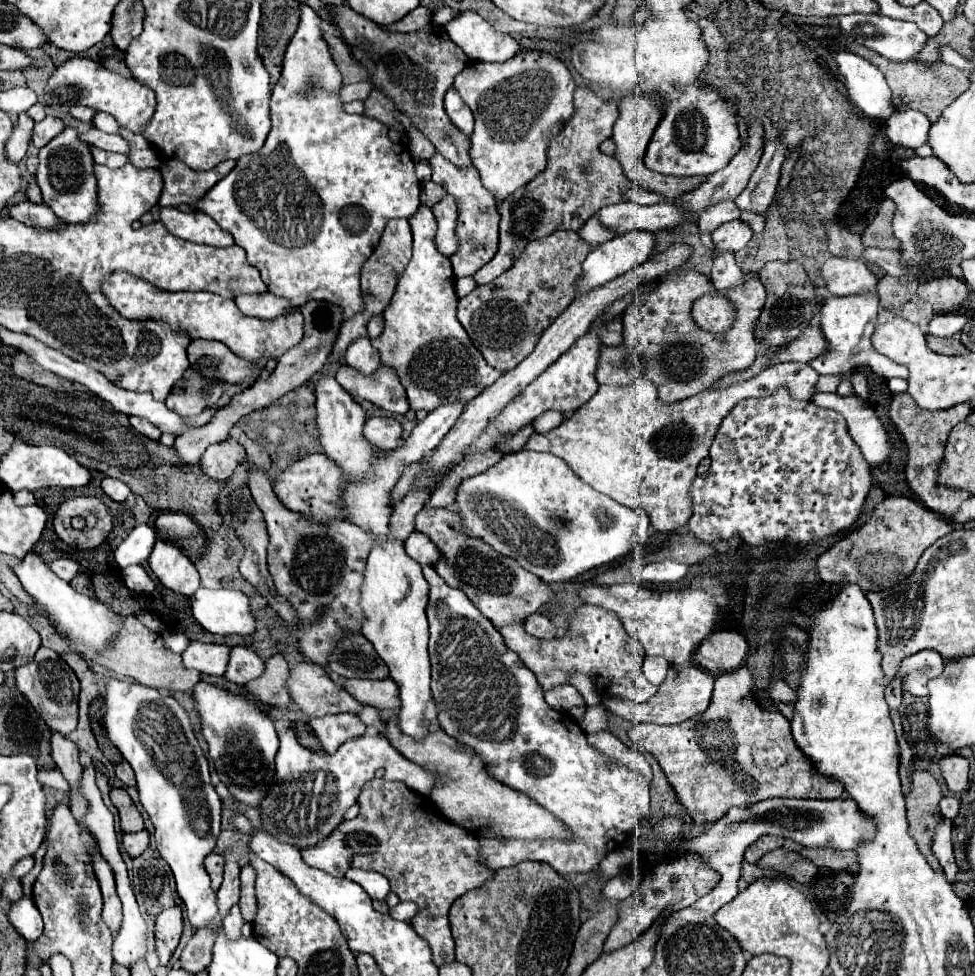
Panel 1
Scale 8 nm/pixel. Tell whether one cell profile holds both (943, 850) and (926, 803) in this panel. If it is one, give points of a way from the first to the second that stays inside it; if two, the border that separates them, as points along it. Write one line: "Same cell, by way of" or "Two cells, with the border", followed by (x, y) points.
Two cells, with the border (942, 817), (937, 826), (932, 845), (933, 852), (939, 864), (943, 867), (942, 873)

